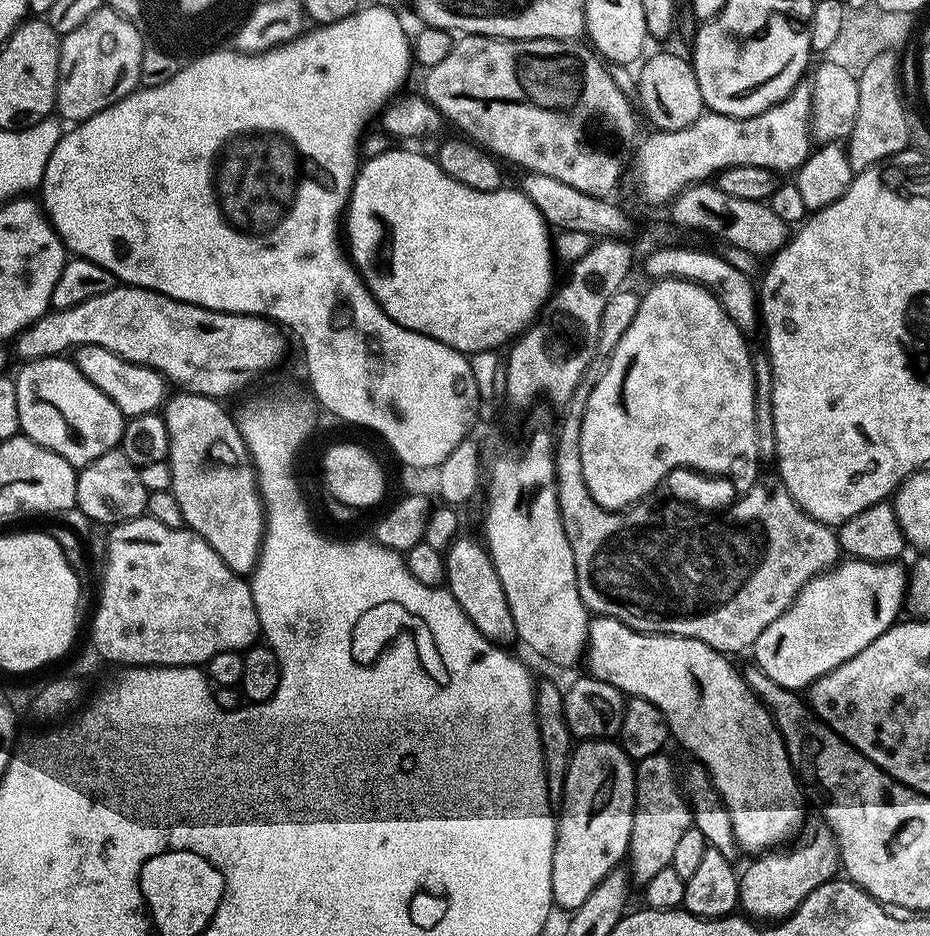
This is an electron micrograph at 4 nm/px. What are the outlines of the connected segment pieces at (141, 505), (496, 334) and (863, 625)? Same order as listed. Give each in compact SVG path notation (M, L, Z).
M119 450L102 454L102 458L94 458L94 462L77 471L76 508L86 519L107 526L125 524L145 515L148 511L148 491L146 486L142 486L139 468Z
M393 146L386 154L378 154L374 158L364 160L359 165L356 181L352 183L352 193L346 205L346 215L342 220L342 228L348 231L346 248L350 253L352 265L359 271L364 285L372 292L372 297L382 306L382 310L398 326L406 330L414 330L426 334L446 346L465 354L480 352L484 349L500 350L511 345L520 333L525 332L529 324L540 315L540 309L548 302L554 291L556 272L552 269L554 261L554 240L547 224L534 202L526 198L526 194L515 187L501 186L493 192L474 190L470 186L462 186L450 174L438 170L438 165L431 155L423 156L420 152L407 152L404 146Z
M848 558L827 572L819 572L810 578L810 582L806 582L806 586L802 586L796 595L796 601L788 605L788 609L778 618L774 618L774 622L770 622L762 634L758 634L754 645L755 667L761 668L766 678L778 682L778 686L804 690L818 678L830 674L830 670L842 666L842 662L850 662L854 654L862 654L862 650L866 650L874 638L881 636L901 619L900 608L902 612L906 604L909 573L909 569L902 565L894 560L874 562Z

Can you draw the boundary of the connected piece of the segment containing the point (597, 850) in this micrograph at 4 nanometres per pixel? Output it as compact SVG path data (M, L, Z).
M611 739L586 740L575 745L572 761L564 783L564 799L559 801L556 816L556 841L550 870L552 903L560 908L575 910L582 906L594 888L612 870L621 867L628 854L630 826L634 822L634 798L636 797L636 769L619 743Z

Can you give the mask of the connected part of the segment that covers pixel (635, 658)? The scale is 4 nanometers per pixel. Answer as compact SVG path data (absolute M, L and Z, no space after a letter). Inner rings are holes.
M596 616L588 626L586 664L587 660L587 671L595 680L618 686L625 697L646 698L654 702L658 710L662 710L662 714L668 719L671 739L677 740L686 751L693 752L696 755L693 757L710 774L712 784L730 814L734 838L741 853L759 854L775 850L787 845L805 827L804 808L800 805L802 788L786 754L784 739L780 737L780 731L776 729L768 707L753 694L741 671L738 668L736 670L725 653L689 636L635 632L633 628L614 618Z

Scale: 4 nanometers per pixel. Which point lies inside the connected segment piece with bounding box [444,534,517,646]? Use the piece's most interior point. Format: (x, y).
(470, 576)

